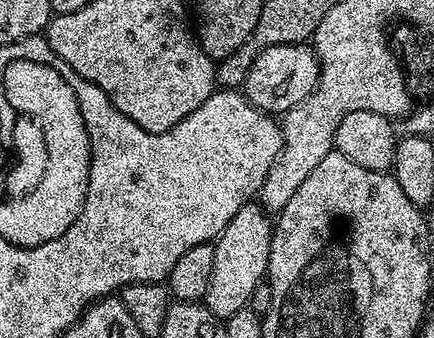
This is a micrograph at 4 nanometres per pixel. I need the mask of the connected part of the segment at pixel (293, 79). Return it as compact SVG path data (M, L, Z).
M280 44L265 46L254 57L241 89L247 100L256 108L271 116L285 116L296 104L300 104L318 87L318 57L306 44Z

